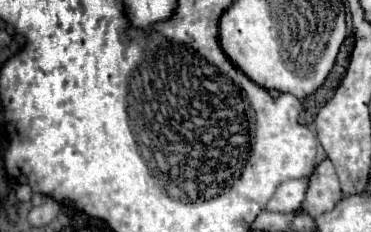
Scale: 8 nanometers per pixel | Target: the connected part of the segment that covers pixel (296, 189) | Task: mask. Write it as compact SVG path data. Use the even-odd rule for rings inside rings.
M300 179L300 181L286 181L282 183L274 197L266 203L268 211L280 211L280 213L288 213L294 211L296 207L300 207L302 199L304 199L304 191L308 187L308 179Z

